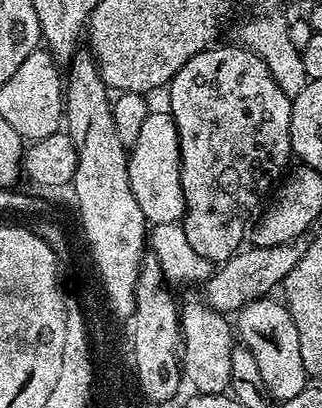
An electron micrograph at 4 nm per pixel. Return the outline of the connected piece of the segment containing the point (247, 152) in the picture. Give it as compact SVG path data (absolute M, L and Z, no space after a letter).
M243 44L220 45L213 45L186 60L166 87L166 109L174 120L180 141L180 183L184 193L182 225L190 248L213 264L225 262L245 245L254 215L289 169L288 158L293 157L290 140L292 98L278 88L270 68L254 50Z

